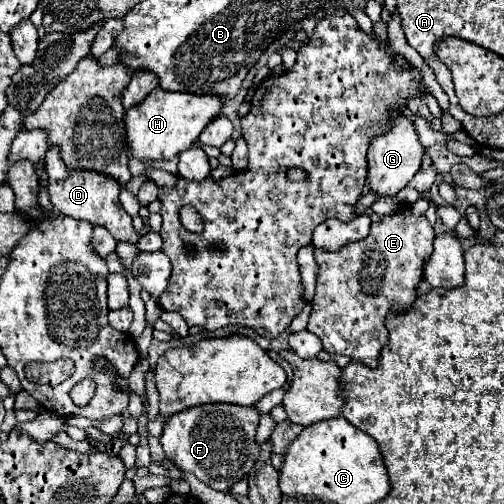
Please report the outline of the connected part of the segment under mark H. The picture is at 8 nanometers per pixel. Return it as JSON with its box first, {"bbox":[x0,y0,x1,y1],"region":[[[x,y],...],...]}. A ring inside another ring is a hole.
{"bbox":[124,88,222,158],"region":[[[156,88],[146,96],[144,102],[130,108],[124,116],[128,148],[136,158],[174,158],[180,152],[194,146],[200,132],[210,124],[210,120],[220,116],[222,106],[222,96],[198,96],[188,92],[168,92]]]}

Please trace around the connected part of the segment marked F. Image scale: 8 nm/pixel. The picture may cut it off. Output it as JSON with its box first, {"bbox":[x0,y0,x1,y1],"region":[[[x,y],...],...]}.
{"bbox":[160,404,260,492],"region":[[[204,404],[188,408],[166,420],[160,444],[166,458],[180,470],[194,474],[206,486],[228,492],[230,486],[242,480],[258,460],[260,446],[254,442],[254,432],[260,414],[254,406],[242,408],[232,404]]]}

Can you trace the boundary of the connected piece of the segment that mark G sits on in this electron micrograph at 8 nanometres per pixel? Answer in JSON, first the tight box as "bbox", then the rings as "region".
{"bbox":[366,114,424,198],"region":[[[404,114],[392,116],[392,124],[394,124],[392,130],[384,136],[374,138],[370,144],[370,150],[368,150],[366,184],[368,184],[370,192],[374,192],[376,196],[382,196],[382,198],[396,196],[414,178],[414,174],[422,166],[422,154],[424,154],[424,148],[418,142],[414,124]]]}

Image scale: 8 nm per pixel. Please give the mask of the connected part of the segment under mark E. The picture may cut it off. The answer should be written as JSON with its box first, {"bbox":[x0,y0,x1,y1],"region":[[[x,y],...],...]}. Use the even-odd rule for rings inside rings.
{"bbox":[306,206,434,368],"region":[[[404,206],[398,212],[384,216],[380,224],[372,224],[370,236],[366,240],[344,244],[336,252],[316,250],[316,262],[320,266],[320,272],[306,330],[322,340],[322,348],[326,352],[344,354],[354,362],[360,362],[368,368],[376,368],[380,350],[386,346],[384,320],[390,312],[406,312],[418,298],[416,288],[422,280],[424,262],[430,258],[432,240],[434,228],[430,226],[430,222],[424,216],[414,216],[410,208]]]}

